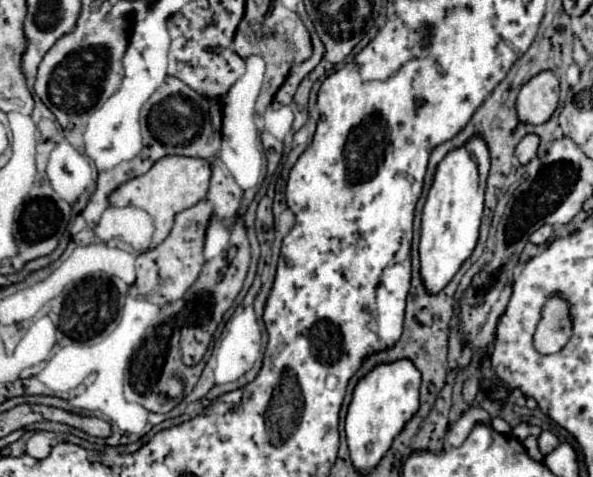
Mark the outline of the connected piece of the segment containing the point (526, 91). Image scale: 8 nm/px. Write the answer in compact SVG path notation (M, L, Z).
M546 70L530 78L518 94L518 118L526 124L546 122L558 104L558 78Z

